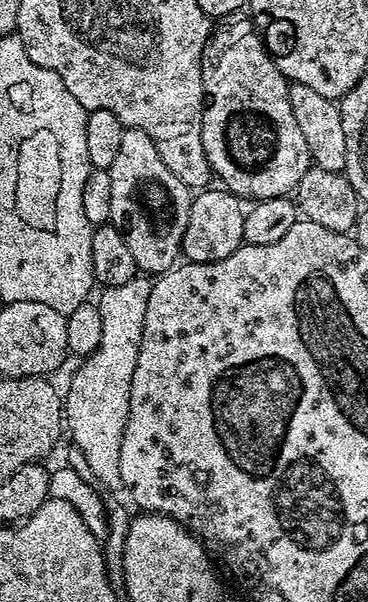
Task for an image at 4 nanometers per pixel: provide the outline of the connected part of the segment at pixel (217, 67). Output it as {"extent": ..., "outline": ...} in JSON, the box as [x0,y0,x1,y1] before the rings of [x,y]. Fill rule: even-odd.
{"extent":[202,17,310,201],"outline":[[[232,17],[227,21],[221,22],[208,37],[208,44],[204,46],[202,53],[202,81],[204,82],[204,93],[206,102],[204,104],[204,116],[202,117],[202,147],[206,149],[208,163],[212,167],[212,174],[218,180],[221,179],[223,186],[231,191],[233,195],[244,201],[255,201],[257,199],[269,199],[279,195],[287,196],[295,192],[298,181],[307,173],[310,160],[306,149],[306,137],[298,129],[298,121],[294,121],[294,109],[290,109],[290,97],[288,96],[289,80],[274,65],[271,55],[264,48],[264,41],[260,38],[255,23],[251,18]]]}

